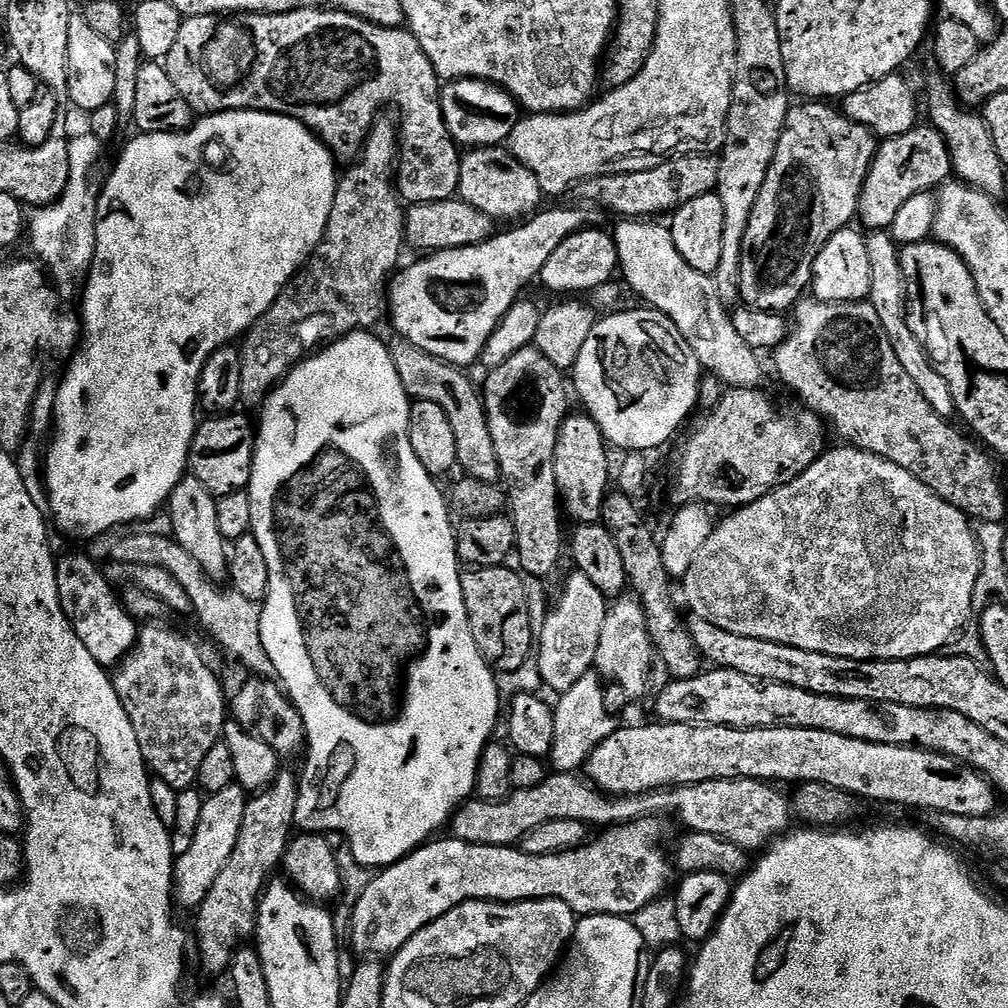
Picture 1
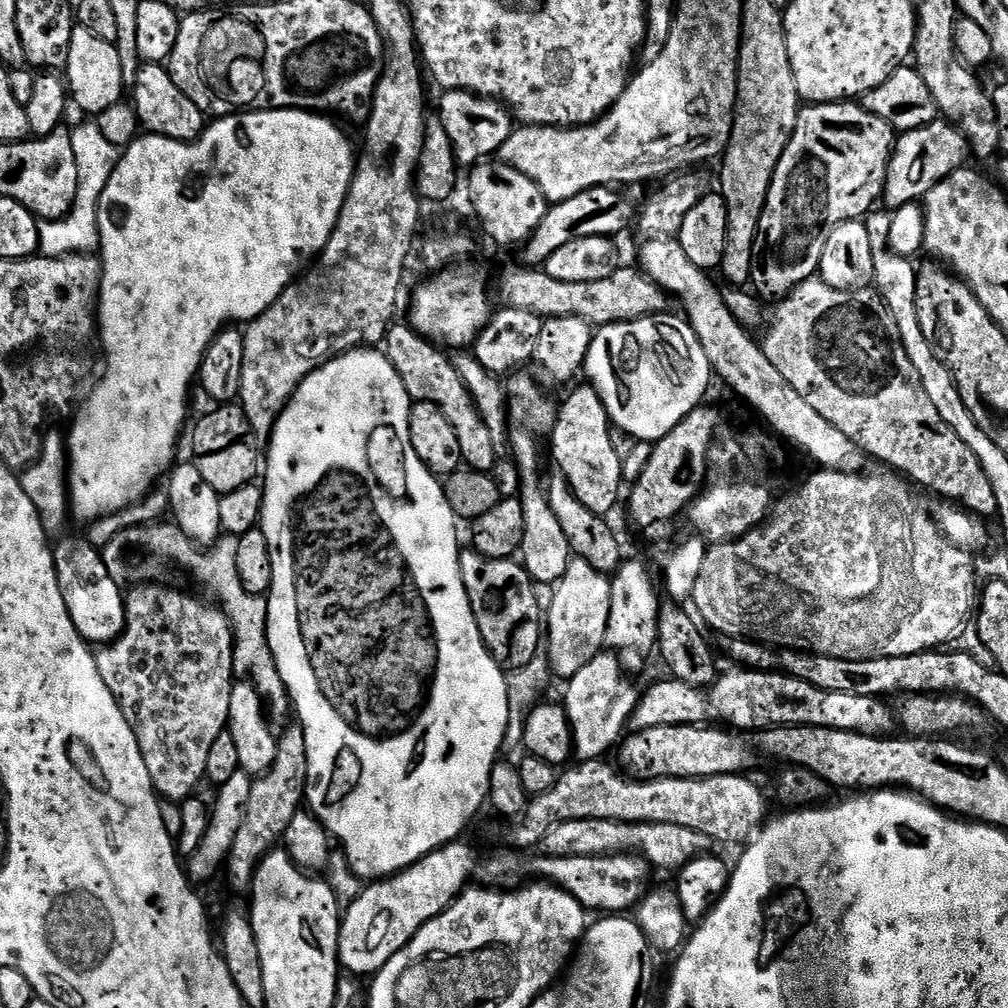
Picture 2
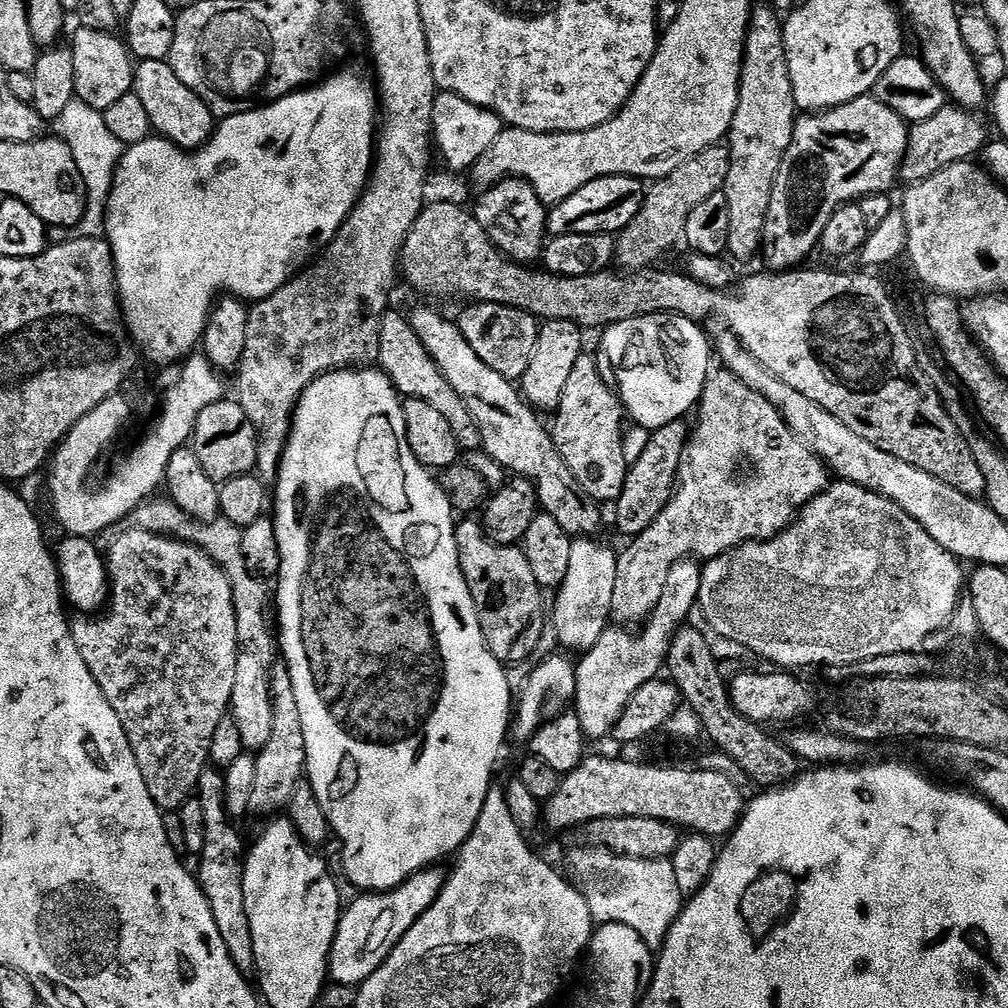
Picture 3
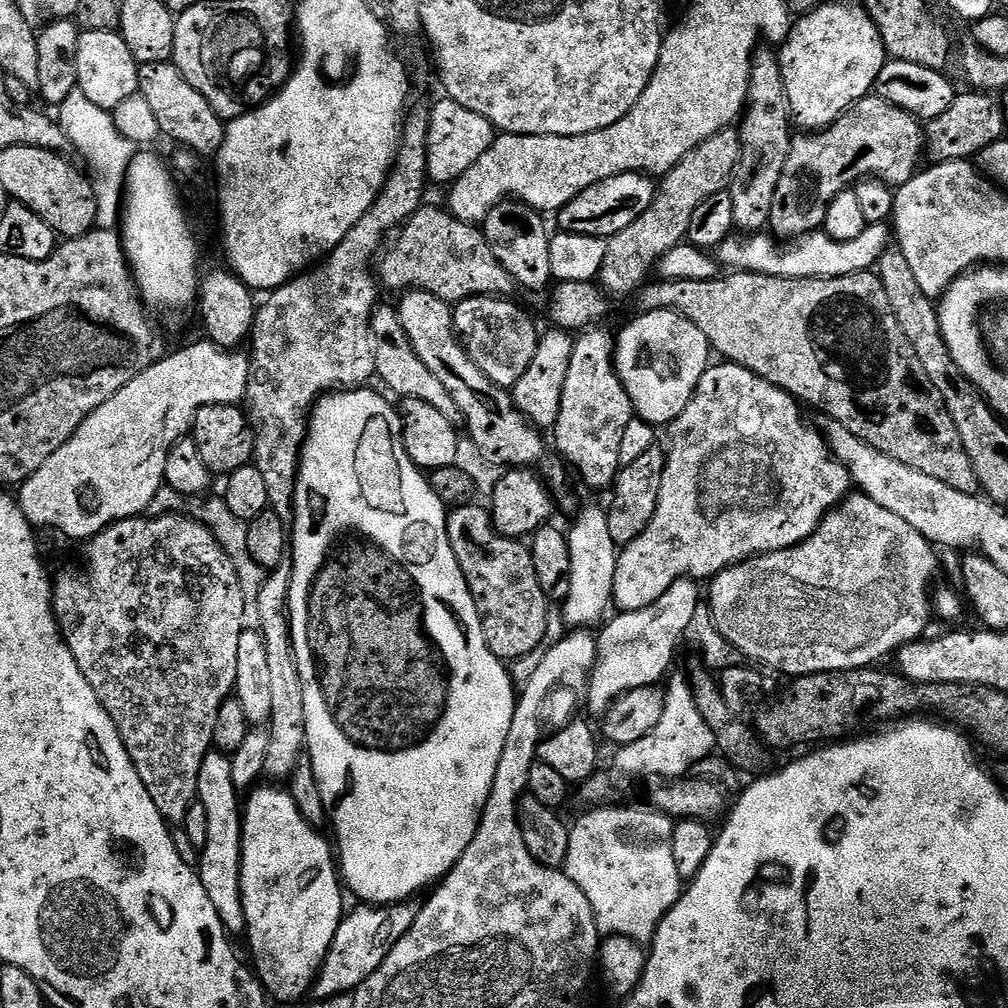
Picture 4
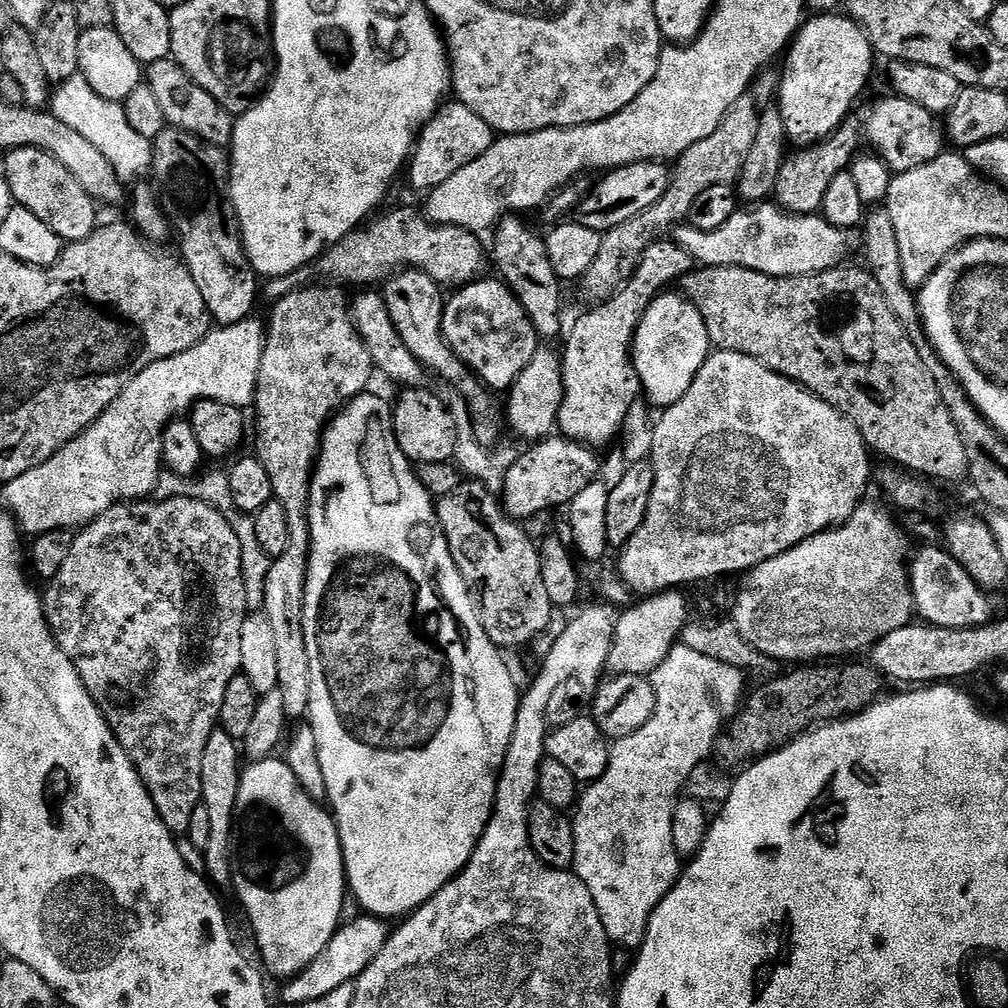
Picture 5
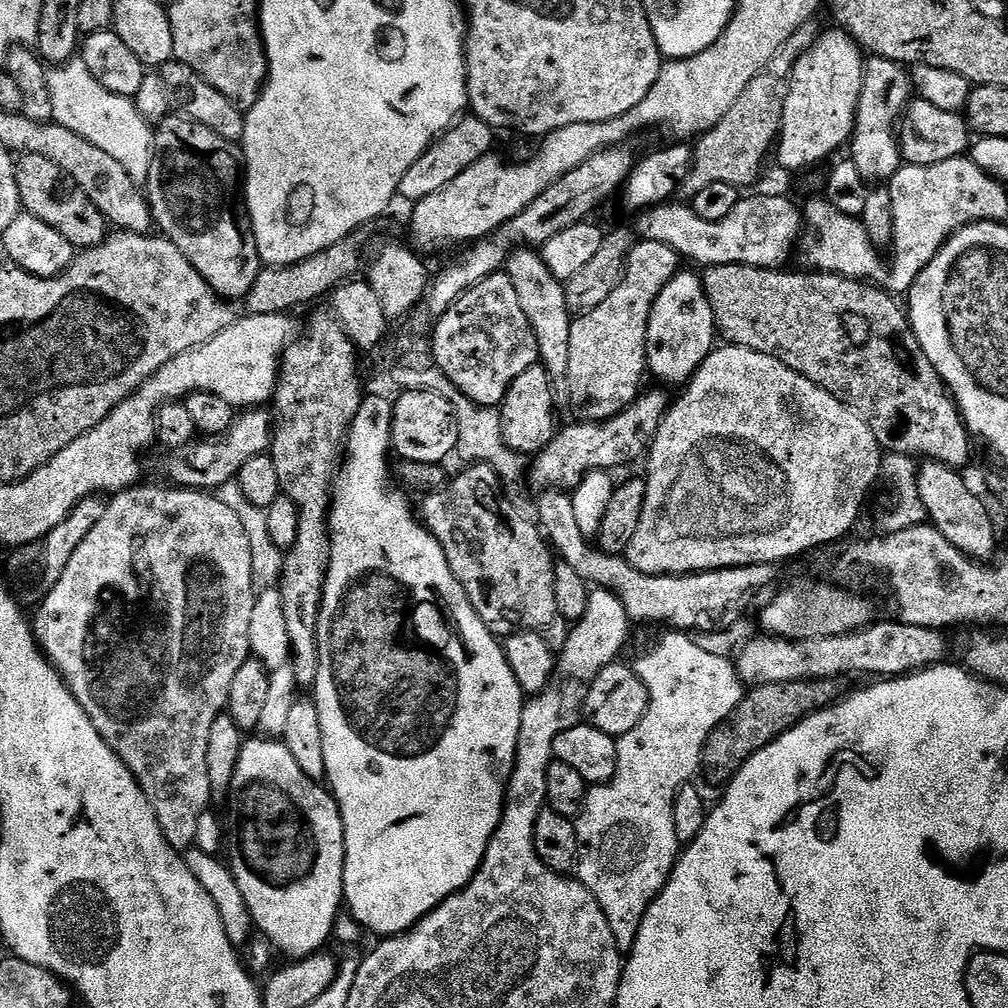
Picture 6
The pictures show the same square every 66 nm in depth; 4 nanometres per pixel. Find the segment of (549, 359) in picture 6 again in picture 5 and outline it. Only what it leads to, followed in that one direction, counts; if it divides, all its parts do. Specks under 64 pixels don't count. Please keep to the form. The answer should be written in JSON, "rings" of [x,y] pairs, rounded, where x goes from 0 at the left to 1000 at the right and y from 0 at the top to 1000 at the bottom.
{"rings":[[[504,212],[493,221],[492,235],[486,242],[486,254],[492,257],[492,266],[505,288],[512,293],[529,324],[537,334],[552,333],[556,329],[556,285],[558,279],[544,256],[544,246],[519,222],[517,215]]]}

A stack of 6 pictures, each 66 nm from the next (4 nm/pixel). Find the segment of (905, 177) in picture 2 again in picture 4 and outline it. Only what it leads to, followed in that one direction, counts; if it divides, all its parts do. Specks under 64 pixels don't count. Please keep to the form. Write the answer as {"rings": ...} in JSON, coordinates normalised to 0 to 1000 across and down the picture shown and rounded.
{"rings":[[[956,89],[935,113],[924,116],[919,123],[919,151],[929,161],[938,159],[963,160],[971,156],[978,145],[997,138],[996,115],[983,94],[971,89]]]}

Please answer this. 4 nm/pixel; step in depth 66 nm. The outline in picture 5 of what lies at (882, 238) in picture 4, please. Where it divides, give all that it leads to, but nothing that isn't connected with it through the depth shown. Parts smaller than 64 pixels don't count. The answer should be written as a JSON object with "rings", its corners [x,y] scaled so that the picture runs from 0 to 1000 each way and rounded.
{"rings":[[[769,200],[735,205],[712,228],[692,228],[679,220],[670,230],[670,242],[681,248],[691,263],[732,264],[765,274],[807,274],[820,266],[834,265],[845,250],[845,241],[851,238],[848,229],[828,226],[816,213],[788,214]]]}

